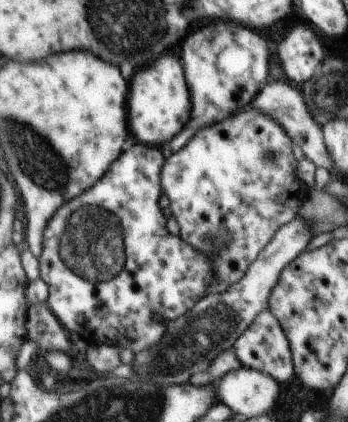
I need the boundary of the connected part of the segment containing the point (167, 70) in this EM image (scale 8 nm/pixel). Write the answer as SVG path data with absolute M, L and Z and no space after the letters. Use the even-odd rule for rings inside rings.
M160 56L154 64L134 74L128 86L128 126L138 142L152 146L168 142L178 130L182 130L182 126L188 124L190 112L192 100L186 88L180 60L174 56Z

